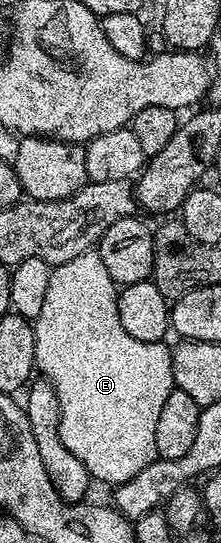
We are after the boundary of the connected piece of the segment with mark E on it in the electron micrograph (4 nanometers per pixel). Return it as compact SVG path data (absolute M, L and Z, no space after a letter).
M90 250L79 254L77 258L71 258L71 262L63 262L56 265L51 271L51 282L47 286L47 298L43 298L43 310L39 310L39 318L33 324L35 334L35 365L36 371L44 379L55 386L55 394L59 398L59 438L75 458L79 458L87 466L94 481L102 480L108 486L116 486L135 478L143 466L147 466L152 460L158 459L155 446L155 425L159 423L159 413L163 410L163 402L167 402L167 394L174 390L173 382L173 354L170 345L165 342L139 342L139 338L131 338L127 330L123 330L123 322L119 322L119 310L117 309L117 294L119 288L113 279L107 274L107 266L103 266L103 258L96 250Z

